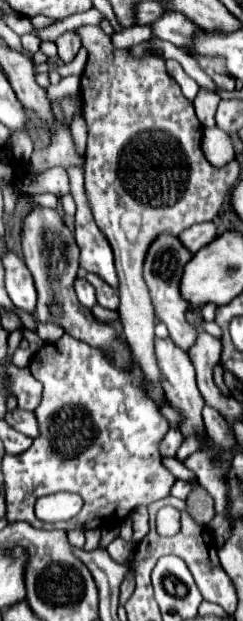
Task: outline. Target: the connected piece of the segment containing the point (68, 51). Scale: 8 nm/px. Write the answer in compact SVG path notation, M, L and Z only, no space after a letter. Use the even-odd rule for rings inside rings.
M71 30L71 32L61 34L61 36L55 40L55 44L57 44L57 48L59 48L59 58L61 58L63 62L71 62L71 60L77 56L79 48L81 48L81 38L79 38L77 32Z

